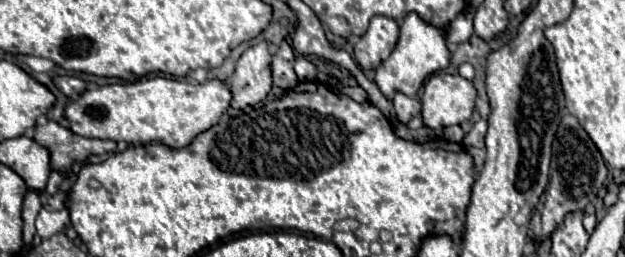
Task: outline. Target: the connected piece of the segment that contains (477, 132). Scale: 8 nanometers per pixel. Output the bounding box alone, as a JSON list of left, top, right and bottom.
[464,119,486,149]

